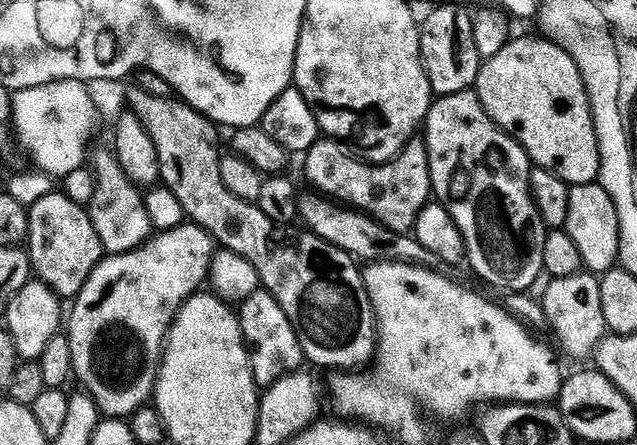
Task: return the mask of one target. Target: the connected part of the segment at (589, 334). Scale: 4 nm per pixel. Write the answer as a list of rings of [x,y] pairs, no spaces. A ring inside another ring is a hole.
[[[581,272],[577,276],[550,279],[546,284],[547,291],[541,297],[541,305],[550,333],[555,333],[556,340],[573,357],[590,359],[600,342],[609,334],[605,311],[601,309],[599,278],[590,272]]]

